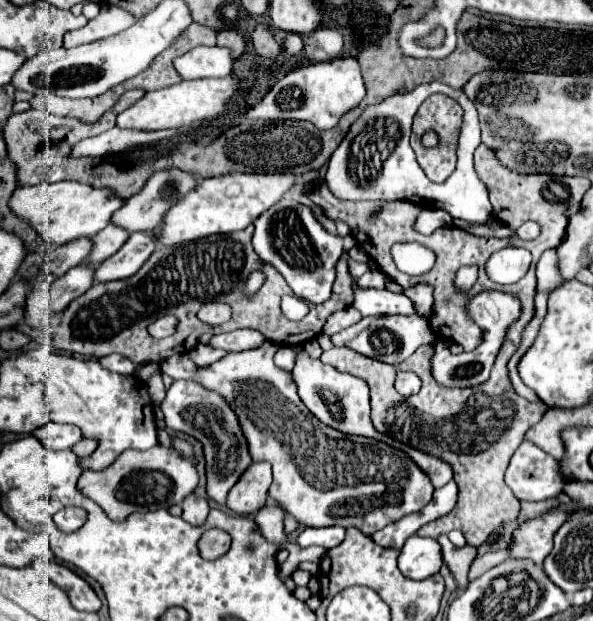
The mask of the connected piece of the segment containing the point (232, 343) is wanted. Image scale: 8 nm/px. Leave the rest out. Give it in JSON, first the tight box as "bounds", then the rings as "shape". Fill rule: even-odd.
{"bounds":[212,330,264,352],"shape":[[[234,330],[234,332],[212,336],[212,348],[220,348],[226,352],[252,350],[260,344],[264,344],[264,334],[256,330]]]}

